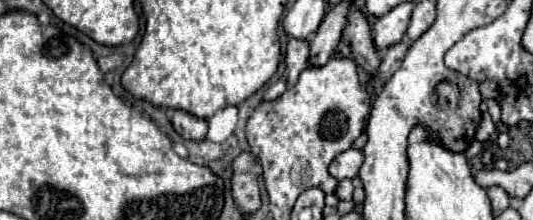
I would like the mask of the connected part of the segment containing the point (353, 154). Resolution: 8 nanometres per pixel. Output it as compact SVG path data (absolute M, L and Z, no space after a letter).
M349 148L347 152L339 154L339 156L335 158L335 162L331 162L329 170L331 170L331 174L333 174L337 180L355 178L361 164L363 164L363 152L357 150L357 148Z

